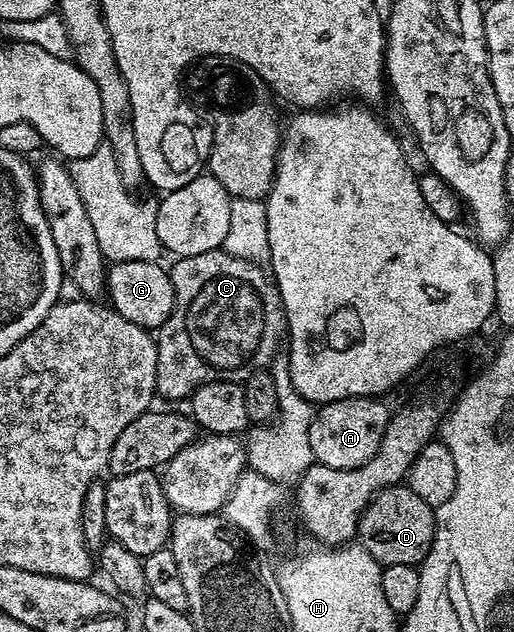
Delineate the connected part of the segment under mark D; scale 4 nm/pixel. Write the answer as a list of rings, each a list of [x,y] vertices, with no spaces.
[[[405,483],[388,485],[375,494],[365,512],[359,517],[358,544],[382,566],[418,566],[422,564],[432,545],[435,534],[434,510],[434,506],[414,494]]]

